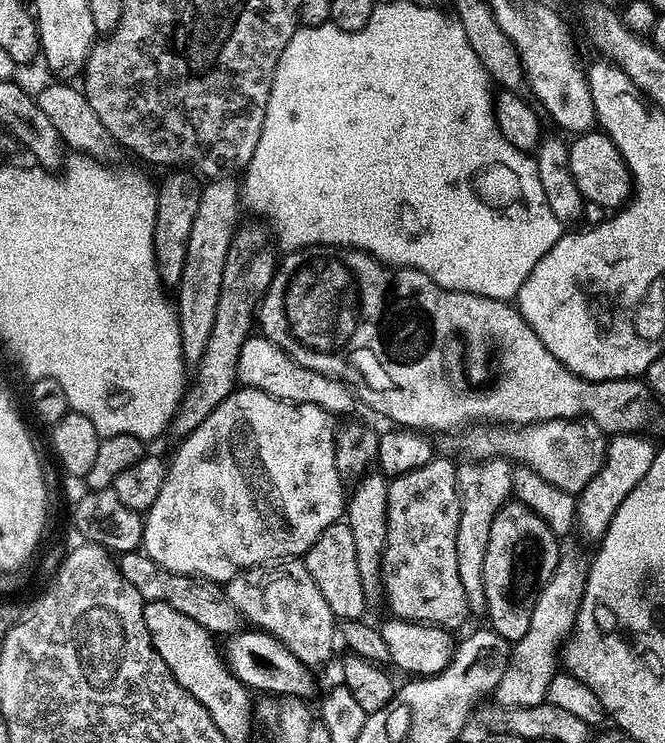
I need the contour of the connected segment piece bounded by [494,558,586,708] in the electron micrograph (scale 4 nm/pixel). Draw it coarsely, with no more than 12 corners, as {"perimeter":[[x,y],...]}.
{"perimeter":[[561,559],[535,593],[494,693],[499,707],[545,703],[584,593]]}

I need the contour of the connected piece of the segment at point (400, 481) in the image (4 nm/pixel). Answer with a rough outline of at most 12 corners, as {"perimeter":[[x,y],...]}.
{"perimeter":[[456,464],[388,485],[382,596],[398,620],[457,630]]}

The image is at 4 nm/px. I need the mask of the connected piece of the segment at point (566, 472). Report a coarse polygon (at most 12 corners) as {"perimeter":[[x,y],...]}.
{"perimeter":[[580,420],[476,426],[469,457],[507,458],[580,493],[606,447]]}

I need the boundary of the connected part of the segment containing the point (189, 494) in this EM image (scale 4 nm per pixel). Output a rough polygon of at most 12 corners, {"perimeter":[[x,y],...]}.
{"perimeter":[[237,387],[179,441],[144,555],[227,585],[346,512],[327,408]]}

